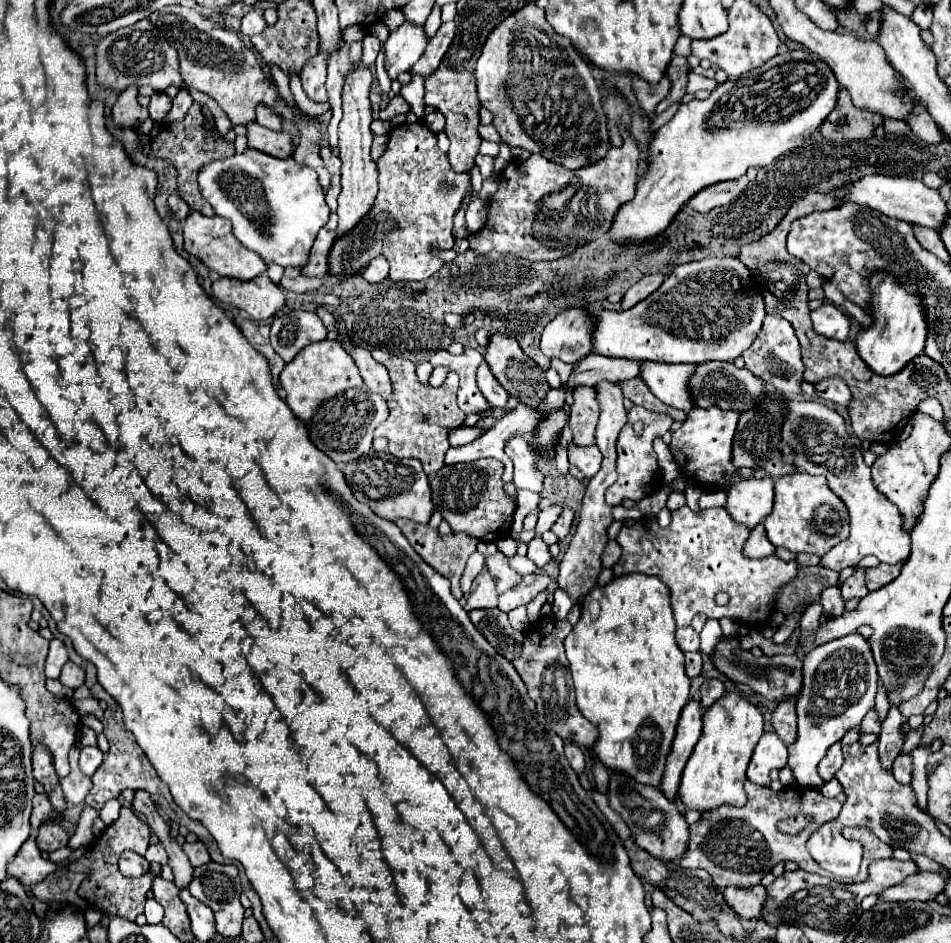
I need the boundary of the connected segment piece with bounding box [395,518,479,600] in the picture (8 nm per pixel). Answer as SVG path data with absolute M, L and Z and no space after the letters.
M403 518L397 520L395 524L401 528L401 532L405 534L405 538L409 540L409 544L415 548L415 552L417 552L431 568L435 568L439 574L443 574L445 578L451 580L451 594L453 594L457 600L461 600L463 592L461 592L461 588L459 588L459 580L461 580L463 570L465 570L465 562L467 562L469 554L475 552L479 540L477 540L477 538L471 538L469 534L455 534L455 532L451 532L451 534L447 534L447 536L441 536L439 530L437 530L437 528L433 530L429 524L415 524L415 522L403 520Z

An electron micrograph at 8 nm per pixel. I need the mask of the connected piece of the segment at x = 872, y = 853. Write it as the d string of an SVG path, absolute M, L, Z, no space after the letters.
M845 828L845 838L857 840L863 844L863 862L861 862L861 874L857 874L855 878L835 878L831 874L827 874L833 880L839 882L863 882L867 878L867 866L871 860L879 860L879 858L891 858L893 850L891 846L883 844L875 834L871 834L871 830L867 828Z

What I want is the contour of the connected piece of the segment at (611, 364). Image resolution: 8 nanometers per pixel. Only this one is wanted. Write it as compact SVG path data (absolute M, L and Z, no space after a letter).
M589 354L583 358L571 372L567 388L573 390L577 384L589 384L595 386L601 380L611 380L611 382L621 382L639 376L643 362L635 360L625 360L625 358L605 358L599 354Z

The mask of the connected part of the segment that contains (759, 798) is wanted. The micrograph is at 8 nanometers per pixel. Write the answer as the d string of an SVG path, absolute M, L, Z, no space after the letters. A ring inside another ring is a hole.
M745 782L747 792L747 804L741 808L735 806L719 806L717 810L709 810L701 814L701 820L697 824L689 826L691 840L689 848L679 862L683 868L703 868L711 874L715 886L737 886L737 888L749 888L761 882L761 878L771 872L771 868L779 862L793 860L801 870L821 874L825 876L825 870L811 858L805 844L809 836L823 826L829 820L835 820L839 816L841 804L845 802L845 794L841 792L835 798L825 798L819 790L805 788L805 786L787 786L779 792L773 792L769 786L757 786L753 782ZM793 814L811 814L813 822L799 832L797 836L781 834L775 824L781 818L793 816Z

